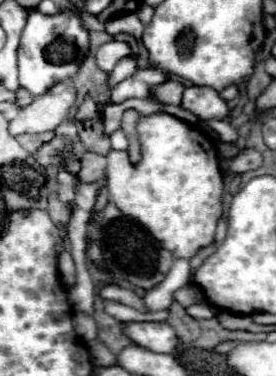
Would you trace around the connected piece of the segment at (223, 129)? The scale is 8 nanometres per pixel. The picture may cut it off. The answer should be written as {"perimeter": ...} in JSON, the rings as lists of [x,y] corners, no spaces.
{"perimeter":[[[209,120],[207,126],[215,130],[224,142],[233,143],[238,139],[237,129],[224,120]]]}

